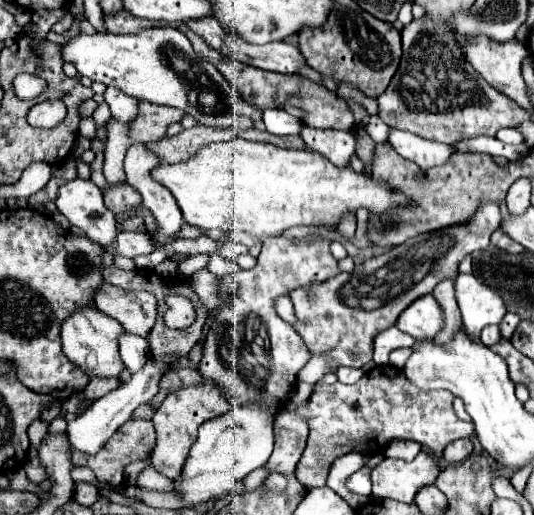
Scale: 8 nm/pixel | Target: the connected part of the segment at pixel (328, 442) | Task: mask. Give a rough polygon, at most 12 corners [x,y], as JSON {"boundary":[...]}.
{"boundary":[[394,366],[314,386],[304,488],[348,452],[416,440],[438,460],[474,432],[446,390]]}

